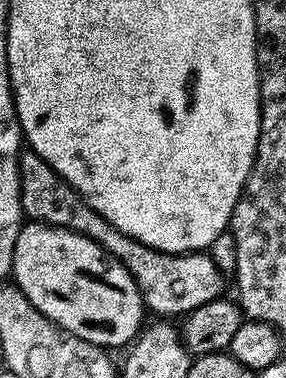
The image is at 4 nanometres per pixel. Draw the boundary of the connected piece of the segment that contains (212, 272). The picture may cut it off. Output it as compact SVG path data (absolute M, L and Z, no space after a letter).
M31 151L21 152L20 155L20 206L29 222L74 231L118 258L126 271L130 271L144 300L145 310L149 314L156 313L152 315L157 318L183 318L225 292L225 274L220 272L207 252L163 253L118 231L114 223L102 219L102 215L98 215L98 211L94 211L94 207L90 207L90 203L86 203L74 187L70 187L70 183L60 178L50 163Z

